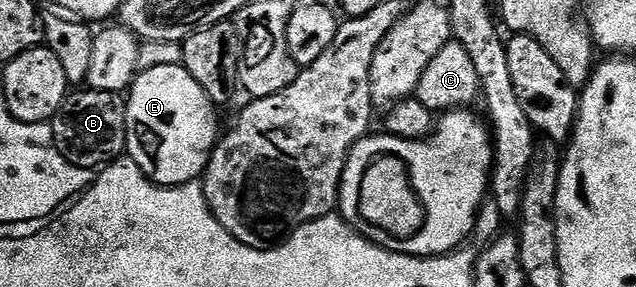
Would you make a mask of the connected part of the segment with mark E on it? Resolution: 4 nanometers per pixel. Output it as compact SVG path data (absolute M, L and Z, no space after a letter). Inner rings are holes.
M174 65L173 67L153 67L153 71L145 71L139 73L135 80L131 82L131 88L125 97L127 103L127 148L126 156L137 163L137 167L141 167L141 171L149 180L154 181L156 185L184 185L190 181L197 181L202 178L203 172L207 169L207 160L211 158L211 152L221 136L221 128L219 129L219 117L215 102L209 99L209 95L197 83L197 79L193 79L193 75L189 75L189 71L184 69L182 65Z

